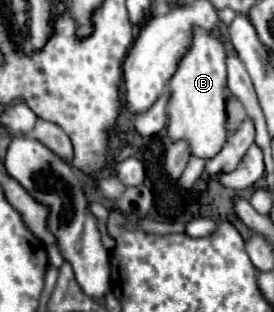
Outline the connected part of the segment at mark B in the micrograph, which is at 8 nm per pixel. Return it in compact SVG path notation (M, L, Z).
M196 30L196 38L192 42L192 50L180 62L172 82L168 84L170 90L170 104L168 104L168 138L170 142L184 140L190 146L190 154L202 160L214 158L222 146L226 144L226 100L224 100L224 86L226 86L226 48L220 38L212 34L204 34L204 30Z

